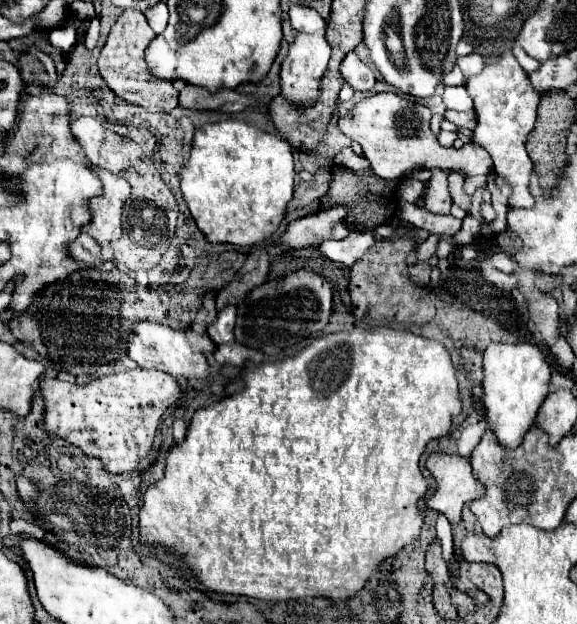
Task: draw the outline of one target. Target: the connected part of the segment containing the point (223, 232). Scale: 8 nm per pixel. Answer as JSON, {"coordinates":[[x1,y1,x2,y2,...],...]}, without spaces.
{"coordinates":[[226,119,218,123,206,123,194,133,192,151,180,175,180,191,186,199,190,215,194,217,198,229,206,235,210,243,232,243,232,245,254,245,268,235,272,235,282,217,288,201,292,199,292,185,294,185,294,159,292,147,274,133,262,131,252,123]]}

